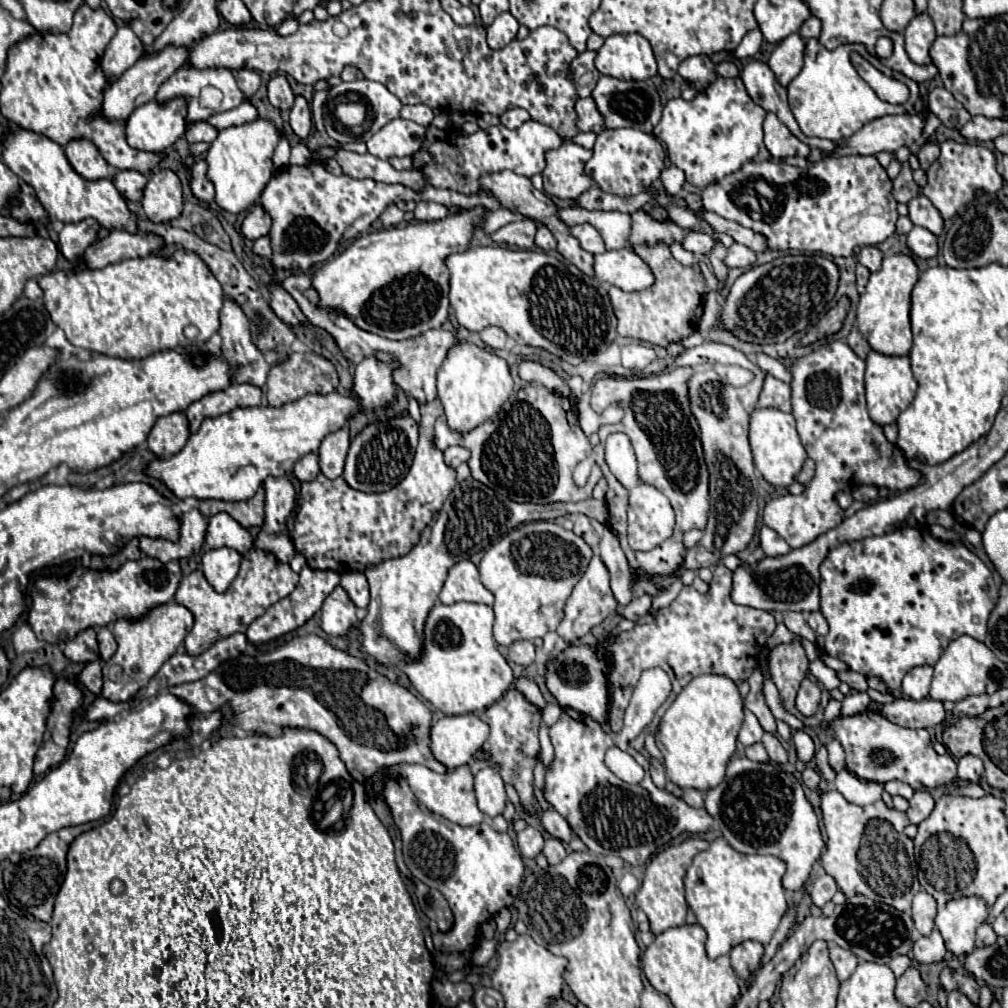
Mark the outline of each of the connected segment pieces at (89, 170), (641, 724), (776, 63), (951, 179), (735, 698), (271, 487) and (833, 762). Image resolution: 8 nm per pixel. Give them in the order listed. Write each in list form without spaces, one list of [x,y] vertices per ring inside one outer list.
[[[86,140],[68,142],[64,146],[64,152],[66,152],[66,158],[68,158],[70,166],[82,178],[100,180],[100,178],[110,178],[112,176],[112,168],[102,158],[102,154],[98,154],[98,150],[94,150],[92,142],[86,142]]]
[[[650,668],[642,672],[634,688],[630,706],[626,708],[624,726],[618,734],[606,734],[596,720],[572,708],[564,708],[558,722],[550,728],[556,756],[552,766],[546,770],[544,798],[594,854],[614,854],[632,866],[642,866],[656,850],[670,844],[670,840],[680,834],[704,834],[712,826],[712,818],[704,808],[692,808],[682,798],[656,788],[650,774],[646,774],[640,784],[630,786],[604,766],[606,750],[610,746],[618,746],[634,756],[634,760],[648,772],[648,760],[630,746],[630,740],[634,740],[652,722],[656,710],[670,696],[670,690],[668,674],[664,670]]]
[[[790,34],[788,38],[784,38],[772,52],[768,66],[772,64],[770,68],[782,86],[788,86],[798,70],[802,70],[802,54],[804,42],[802,38],[798,38],[798,34]]]
[[[946,140],[940,144],[940,158],[926,170],[926,174],[928,184],[922,188],[922,194],[938,208],[944,220],[950,220],[962,204],[974,200],[976,190],[982,190],[984,194],[996,194],[1004,182],[996,170],[996,158],[988,148],[968,142],[958,144],[954,140]]]
[[[702,674],[690,680],[660,720],[656,746],[664,754],[666,774],[680,788],[708,790],[722,782],[726,764],[736,752],[744,706],[738,686],[722,674]]]
[[[290,476],[268,478],[264,482],[266,490],[266,518],[260,532],[254,538],[256,550],[264,550],[276,556],[278,562],[290,562],[294,558],[294,544],[286,528],[286,518],[294,510],[296,492]]]
[[[828,740],[828,764],[834,772],[844,770],[844,754],[842,746],[838,746],[834,740]]]

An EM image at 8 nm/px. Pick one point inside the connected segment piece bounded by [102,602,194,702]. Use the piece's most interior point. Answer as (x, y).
(144, 645)

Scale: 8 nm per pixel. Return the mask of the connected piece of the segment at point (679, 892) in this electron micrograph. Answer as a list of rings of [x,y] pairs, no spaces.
[[[688,838],[686,842],[682,844],[676,844],[676,846],[668,846],[664,848],[660,854],[656,854],[648,866],[646,866],[646,872],[644,872],[644,880],[642,880],[642,886],[640,890],[636,892],[636,906],[648,916],[648,922],[650,922],[650,930],[654,936],[662,934],[664,930],[668,928],[676,928],[676,926],[682,926],[684,920],[686,920],[686,912],[688,912],[688,906],[686,906],[686,898],[684,898],[684,874],[692,862],[692,858],[706,850],[710,844],[702,838]]]

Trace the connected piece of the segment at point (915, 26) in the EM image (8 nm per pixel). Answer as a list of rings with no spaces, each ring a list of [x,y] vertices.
[[[918,14],[910,20],[910,24],[904,30],[904,48],[906,54],[916,62],[916,64],[930,64],[930,56],[928,50],[932,46],[932,42],[936,40],[936,32],[934,32],[934,24],[930,22],[928,14]]]

